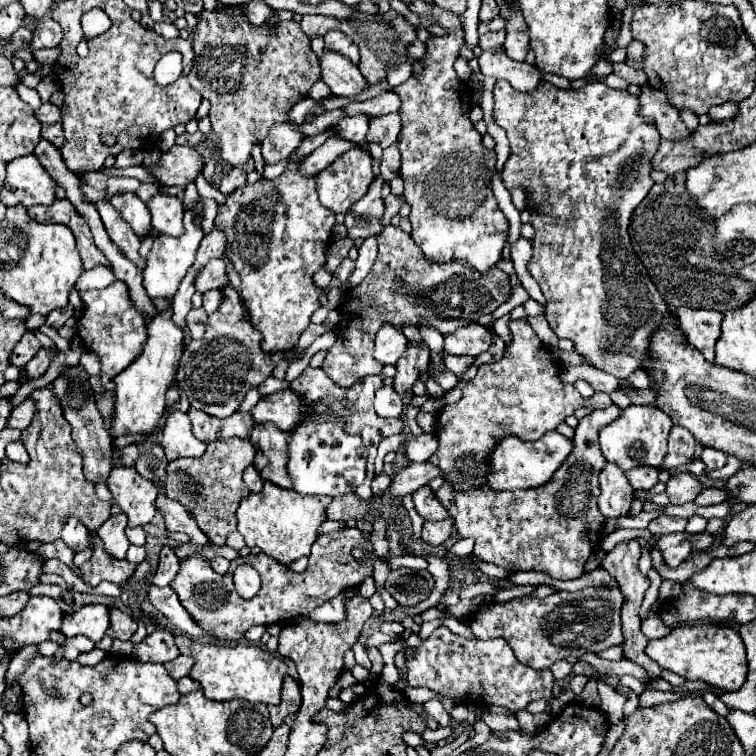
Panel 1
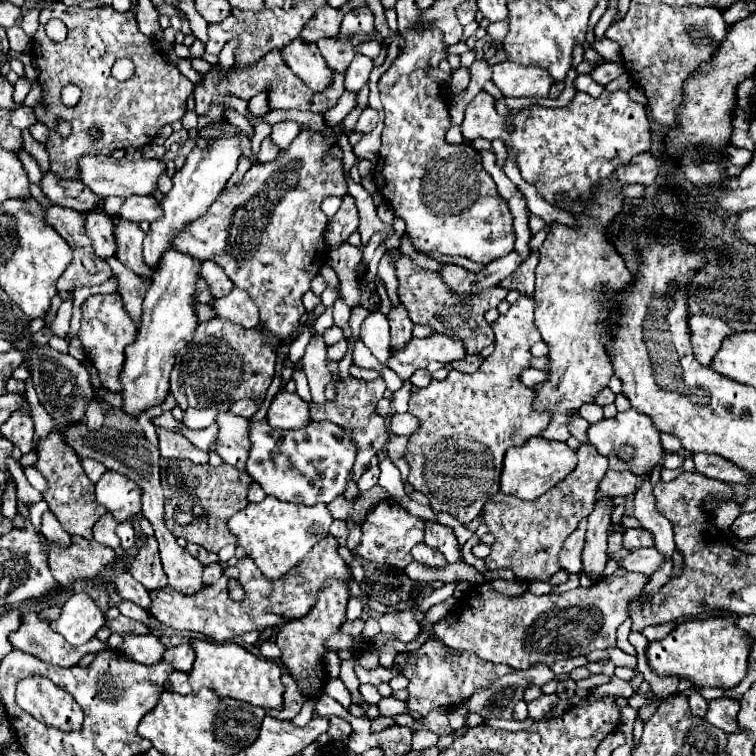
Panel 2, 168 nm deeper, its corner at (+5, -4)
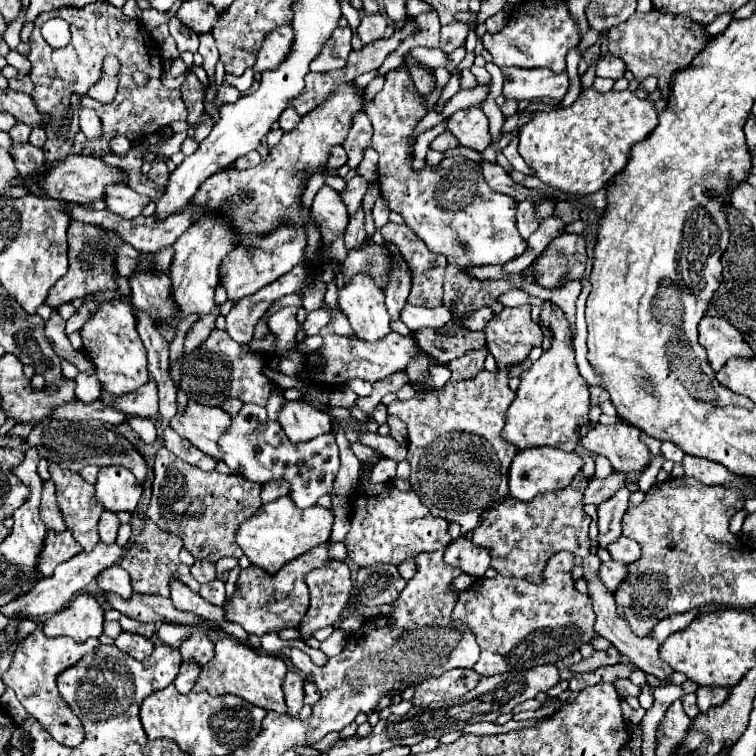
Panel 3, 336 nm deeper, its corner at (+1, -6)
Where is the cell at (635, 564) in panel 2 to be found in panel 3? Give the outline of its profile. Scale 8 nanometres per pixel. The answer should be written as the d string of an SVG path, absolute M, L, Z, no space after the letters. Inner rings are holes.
M608 561L602 563L600 567L600 579L604 579L604 585L610 591L616 591L624 579L628 579L630 573L630 563L620 563L620 561Z

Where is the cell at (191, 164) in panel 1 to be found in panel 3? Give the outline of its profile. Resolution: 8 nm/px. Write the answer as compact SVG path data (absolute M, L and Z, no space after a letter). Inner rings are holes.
M68 155L64 161L48 167L48 175L40 179L46 195L52 199L64 199L74 203L92 203L96 199L104 199L108 185L128 185L128 175L120 167L110 167L100 157L92 155Z

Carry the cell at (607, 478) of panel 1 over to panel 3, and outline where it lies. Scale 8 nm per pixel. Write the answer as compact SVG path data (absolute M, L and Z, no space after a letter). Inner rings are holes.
M590 553L588 557L582 559L584 579L586 579L586 583L588 583L588 595L590 595L592 603L594 603L594 611L596 611L596 631L600 631L600 635L602 635L604 639L608 639L618 651L622 651L624 655L628 655L628 657L632 659L632 663L634 663L638 669L642 669L644 673L652 673L652 675L656 675L656 677L662 679L662 681L668 681L670 675L672 675L672 669L668 667L668 663L664 663L664 661L658 657L660 643L656 643L656 639L652 639L652 637L638 637L638 635L634 635L632 629L630 629L630 625L628 625L628 621L616 613L614 593L608 591L608 589L604 587L604 583L600 581L600 577L598 577L600 563L602 563L602 561L600 561L600 557L598 557L596 553Z

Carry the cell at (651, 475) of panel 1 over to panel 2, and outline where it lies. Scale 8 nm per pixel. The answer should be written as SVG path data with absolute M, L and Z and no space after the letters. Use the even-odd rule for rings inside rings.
M608 469L604 479L600 481L600 489L598 491L608 495L608 497L618 497L618 495L626 497L626 495L634 493L636 487L638 487L638 477L634 473L630 473L630 471L618 473L618 471Z

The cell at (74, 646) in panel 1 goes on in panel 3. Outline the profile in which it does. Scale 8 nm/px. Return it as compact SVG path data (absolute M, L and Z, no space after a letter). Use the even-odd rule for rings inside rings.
M38 629L18 643L10 669L2 675L2 681L16 691L16 697L22 703L22 707L32 717L36 717L42 723L42 727L62 745L68 745L68 747L80 745L84 741L84 729L80 719L72 713L70 705L60 697L56 687L56 677L64 669L78 663L84 655L94 653L98 647L100 647L98 639L86 639L84 643L76 643L68 637L46 637Z

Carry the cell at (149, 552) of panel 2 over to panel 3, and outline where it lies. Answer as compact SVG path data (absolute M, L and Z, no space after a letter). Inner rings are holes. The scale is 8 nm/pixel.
M150 519L146 521L142 533L134 539L132 545L128 545L122 561L120 561L120 567L126 569L130 573L130 579L132 579L132 587L136 593L148 593L148 595L164 595L168 597L170 595L170 589L168 589L168 583L174 575L182 577L184 583L188 583L192 587L192 591L198 591L200 585L196 583L194 577L190 577L190 569L180 563L178 559L178 553L182 549L182 539L178 539L176 535L168 535L166 531L160 531Z

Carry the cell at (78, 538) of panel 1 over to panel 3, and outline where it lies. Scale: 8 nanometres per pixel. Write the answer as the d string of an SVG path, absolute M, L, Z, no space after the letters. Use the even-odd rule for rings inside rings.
M52 481L44 483L42 503L40 503L40 519L44 521L48 531L54 531L54 533L64 533L66 531L60 509L56 505L56 495L54 495L54 483Z

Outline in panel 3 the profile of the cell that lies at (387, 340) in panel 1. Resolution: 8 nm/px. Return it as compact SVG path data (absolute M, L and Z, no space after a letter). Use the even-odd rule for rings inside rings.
M356 275L350 285L342 287L340 299L338 299L338 309L342 309L354 329L354 335L364 339L364 341L380 341L384 339L392 329L390 329L390 315L384 303L384 291L368 277L368 275Z

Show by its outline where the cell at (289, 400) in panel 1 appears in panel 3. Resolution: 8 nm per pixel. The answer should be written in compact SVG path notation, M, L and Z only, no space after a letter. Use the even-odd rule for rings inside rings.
M284 401L280 413L278 413L278 423L286 431L288 439L292 443L308 441L318 435L324 435L332 431L330 427L330 415L324 411L312 407L306 401Z

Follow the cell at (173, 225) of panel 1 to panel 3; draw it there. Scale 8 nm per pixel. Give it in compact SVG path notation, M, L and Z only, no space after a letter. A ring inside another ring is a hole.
M110 187L106 195L106 203L108 203L108 211L120 215L122 219L132 219L144 211L150 199L146 195L132 191L130 187Z

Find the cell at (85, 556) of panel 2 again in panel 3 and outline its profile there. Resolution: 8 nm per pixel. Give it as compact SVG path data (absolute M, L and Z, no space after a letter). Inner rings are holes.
M66 529L62 535L48 533L48 539L44 541L44 551L40 553L40 573L44 577L50 577L62 561L68 561L70 557L78 555L82 551L80 543L72 537L72 533Z

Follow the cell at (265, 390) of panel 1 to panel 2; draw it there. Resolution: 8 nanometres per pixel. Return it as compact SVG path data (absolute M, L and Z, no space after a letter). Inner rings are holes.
M240 399L240 401L236 401L234 405L232 405L232 409L230 409L234 415L240 415L240 417L252 417L256 411L258 411L258 405L254 403L254 401L248 401L248 399Z

